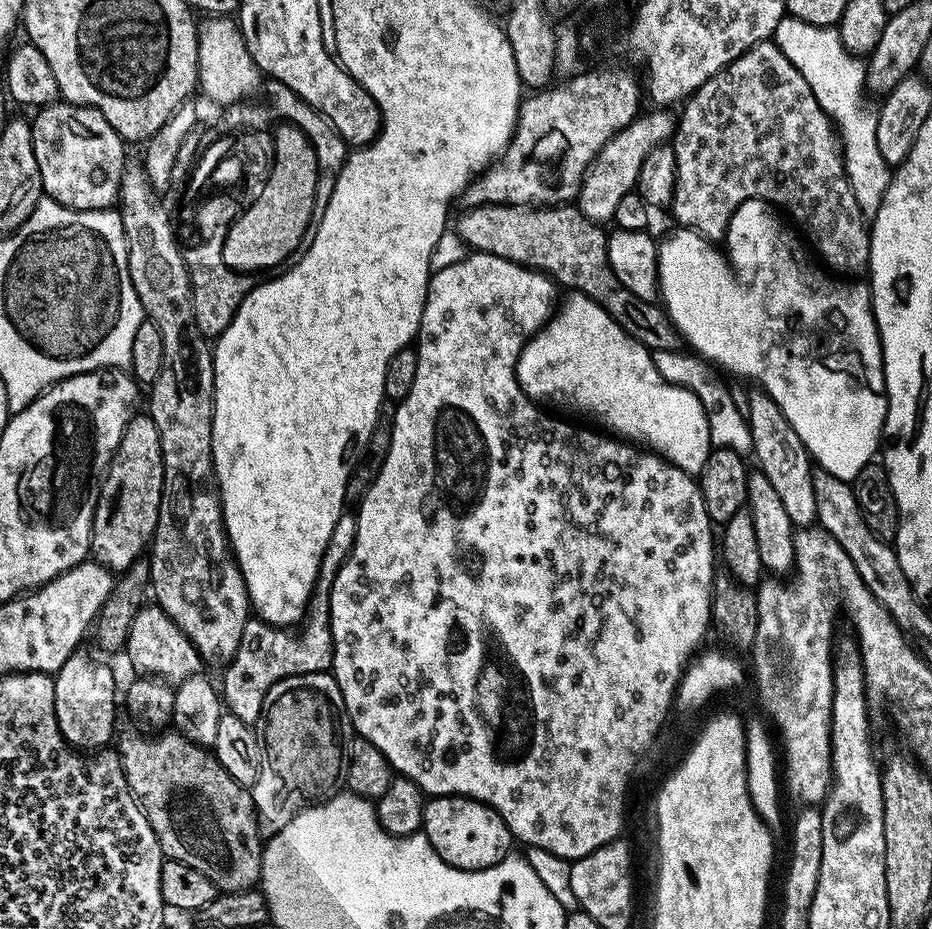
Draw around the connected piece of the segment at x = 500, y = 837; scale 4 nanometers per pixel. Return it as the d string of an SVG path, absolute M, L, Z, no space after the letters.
M434 796L424 806L423 834L432 849L450 866L467 872L483 872L500 864L513 851L512 831L495 810L467 796Z

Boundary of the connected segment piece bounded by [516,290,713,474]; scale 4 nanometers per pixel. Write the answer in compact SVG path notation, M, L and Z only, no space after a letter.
M575 290L569 291L567 295L565 300L563 297L559 301L548 323L535 336L531 336L520 351L516 377L522 391L537 406L587 422L625 442L647 446L684 472L699 474L713 449L706 410L700 399L689 388L662 378L660 368L654 366L650 349L626 334L626 330L622 330L622 326L618 326L618 322L614 322L614 318L610 318L602 306L598 306L598 302Z

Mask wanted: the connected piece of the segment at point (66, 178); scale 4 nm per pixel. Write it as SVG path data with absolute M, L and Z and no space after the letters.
M57 102L55 104L45 104L43 108L35 113L36 117L31 117L32 137L34 138L34 158L38 158L38 170L42 174L42 186L44 187L44 196L47 199L58 202L67 208L74 210L102 210L103 208L112 208L120 198L120 183L124 180L126 165L124 165L124 147L125 141L106 122L104 115L97 108L87 108L85 104L69 104L67 102Z

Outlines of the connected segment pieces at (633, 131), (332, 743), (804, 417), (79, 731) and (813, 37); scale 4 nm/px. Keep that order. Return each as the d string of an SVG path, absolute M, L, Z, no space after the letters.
M668 110L645 111L631 120L621 132L616 132L606 146L596 156L596 161L588 167L584 181L580 184L580 195L578 207L586 218L597 222L612 220L614 210L618 210L618 201L622 194L633 191L638 178L638 170L642 170L642 162L650 150L659 144L667 144L673 139L676 131L677 121L671 116Z
M331 671L315 672L314 674L302 674L301 676L287 676L285 680L279 680L270 690L264 699L264 709L260 711L260 720L264 724L262 728L262 751L264 753L264 765L260 768L260 773L256 779L256 785L250 789L252 793L252 805L256 807L256 825L260 827L261 837L270 838L282 830L296 817L296 813L304 811L305 808L311 808L314 804L322 804L325 800L332 799L341 791L344 778L344 769L348 758L348 746L350 743L350 733L352 724L348 720L348 711L344 708L344 699L342 690L338 690L338 682L333 678Z
M747 200L742 202L742 206L738 206L738 210L730 218L726 233L726 245L728 244L728 256L732 259L732 268L720 257L720 252L716 249L719 247L713 246L697 232L691 232L689 228L677 227L676 232L670 233L665 240L661 239L658 244L658 278L660 279L658 300L672 319L672 325L679 330L681 337L686 344L689 344L687 347L695 355L711 362L717 369L725 368L726 371L733 372L736 376L757 380L760 383L757 385L774 400L778 410L782 410L782 414L786 414L786 422L790 422L790 426L794 426L794 434L798 434L798 438L802 438L813 461L823 471L834 474L834 478L842 478L851 482L867 464L873 463L875 456L872 455L875 452L877 455L878 449L881 447L884 419L888 413L888 395L884 393L884 355L880 345L880 335L876 329L876 319L872 313L872 289L867 283L856 284L860 282L853 282L848 278L837 278L827 271L824 271L825 273L816 272L815 266L808 261L809 249L802 243L801 237L787 223L784 225L780 219L782 219L781 213L767 200Z
M78 650L66 658L66 662L54 674L54 714L58 722L58 730L69 748L77 750L104 750L117 735L116 732L116 704L118 708L118 692L116 696L116 676L108 664L95 660L85 650Z
M786 14L778 22L774 43L780 47L782 54L786 54L786 58L790 58L790 62L794 62L798 74L802 74L802 78L806 78L807 84L810 85L810 90L814 90L814 98L818 98L818 106L822 106L824 113L832 120L842 145L844 169L850 186L854 190L854 202L858 202L858 210L862 210L866 218L876 216L878 206L882 206L882 198L892 181L893 169L878 151L877 109L873 105L871 108L864 101L864 96L866 97L865 61L861 57L853 56L846 50L846 46L842 46L842 38L835 27L823 28L817 24L807 24L791 14Z

